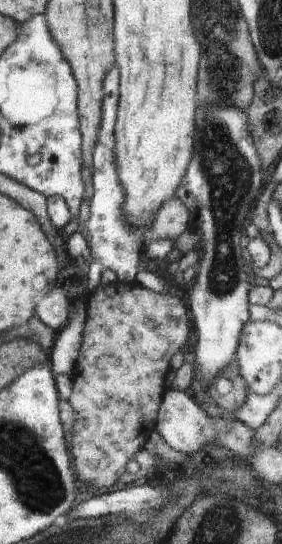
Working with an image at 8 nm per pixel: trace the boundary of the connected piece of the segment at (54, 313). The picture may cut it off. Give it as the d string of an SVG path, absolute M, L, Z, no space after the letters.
M55 285L46 296L42 296L42 302L37 304L36 315L48 327L57 332L68 322L70 304L64 294L64 290Z

